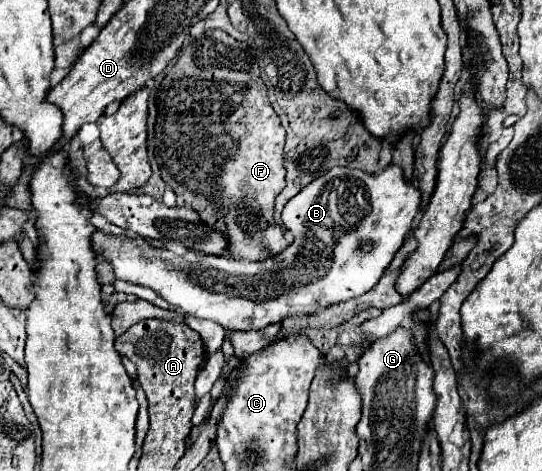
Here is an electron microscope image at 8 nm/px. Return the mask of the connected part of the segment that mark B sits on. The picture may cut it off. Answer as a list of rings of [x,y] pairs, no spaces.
[[[389,165],[383,173],[379,175],[371,175],[371,173],[365,173],[365,171],[359,171],[359,169],[351,169],[351,167],[333,167],[331,171],[327,171],[325,175],[321,175],[319,179],[315,179],[313,183],[309,183],[307,187],[303,187],[283,209],[283,227],[287,231],[291,231],[295,235],[295,241],[277,257],[269,257],[265,261],[241,261],[241,259],[233,259],[233,257],[213,257],[213,255],[199,255],[199,253],[193,253],[193,251],[187,251],[185,255],[177,255],[173,251],[167,251],[167,249],[159,249],[159,247],[153,247],[151,245],[151,239],[137,247],[127,235],[113,235],[113,237],[107,237],[103,235],[101,231],[97,231],[93,235],[93,243],[95,243],[95,251],[99,257],[103,257],[105,261],[109,261],[115,269],[115,275],[117,279],[127,279],[131,283],[139,283],[139,285],[145,285],[145,287],[151,287],[155,293],[159,293],[167,303],[175,305],[181,313],[189,313],[193,317],[199,317],[199,319],[211,319],[211,321],[217,321],[219,325],[223,325],[225,329],[231,329],[231,331],[249,331],[249,329],[263,329],[271,323],[277,323],[277,321],[283,321],[285,317],[289,315],[295,315],[295,313],[305,313],[305,315],[311,315],[319,309],[325,309],[325,307],[331,307],[335,303],[341,303],[341,301],[347,301],[347,299],[353,299],[353,297],[359,297],[363,293],[367,293],[369,289],[373,289],[381,275],[385,273],[387,265],[391,263],[393,255],[401,249],[407,233],[413,229],[413,219],[415,215],[419,213],[421,209],[421,191],[405,177],[403,169],[399,165]]]

